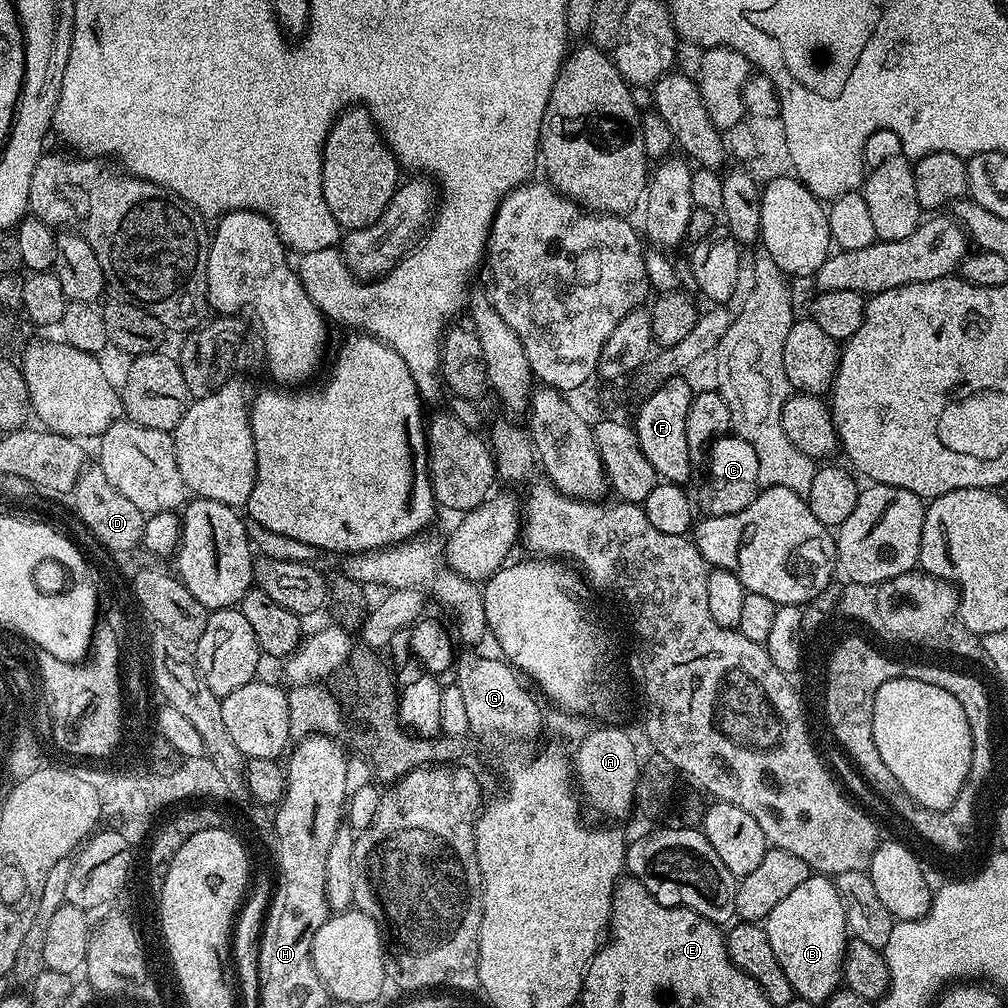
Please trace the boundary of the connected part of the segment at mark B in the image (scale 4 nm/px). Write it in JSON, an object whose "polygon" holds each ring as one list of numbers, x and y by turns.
{"polygon":[[808,875,802,886,797,886,789,896,782,898,782,902,778,902,778,906,774,906,774,910,770,910,762,926,770,938,774,958,778,958,786,978,790,978,793,993,801,1000,809,1000,818,1006,823,1005,824,1001,830,998,830,994,841,987,844,950,850,939,846,914,842,910,842,902,835,883,826,876]]}

